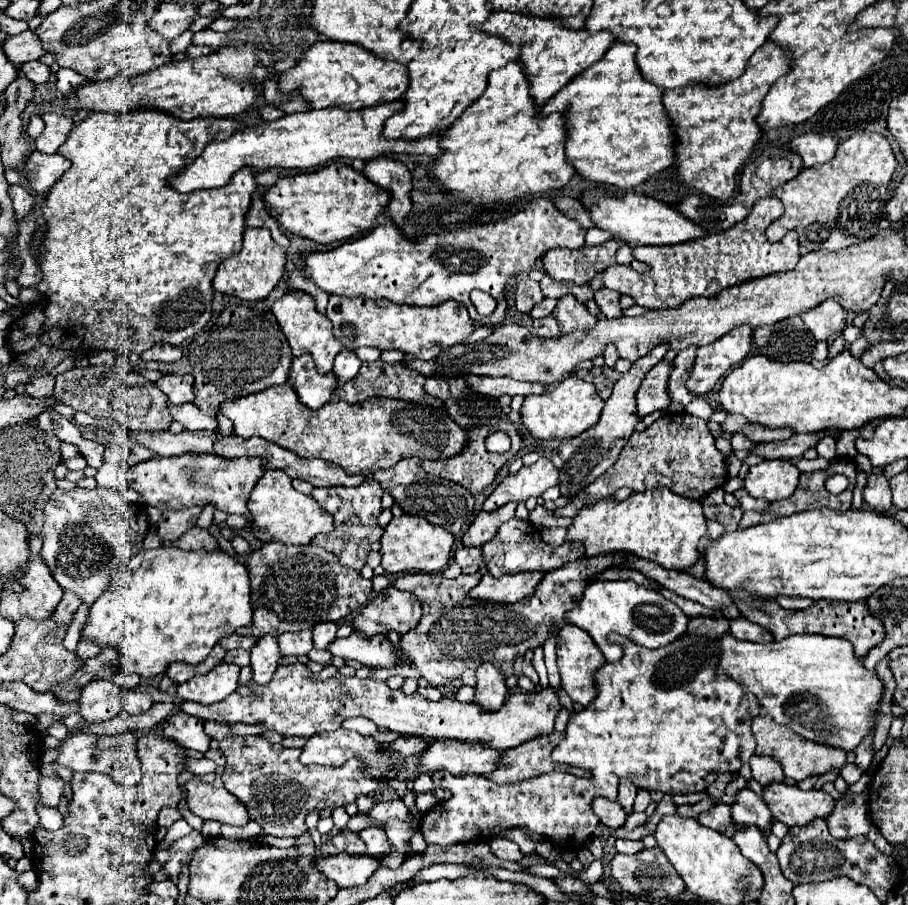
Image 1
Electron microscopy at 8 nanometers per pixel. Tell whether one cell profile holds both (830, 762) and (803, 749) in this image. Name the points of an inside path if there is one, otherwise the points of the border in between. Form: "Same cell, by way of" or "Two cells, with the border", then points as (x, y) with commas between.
Same cell, by way of (818, 753)

